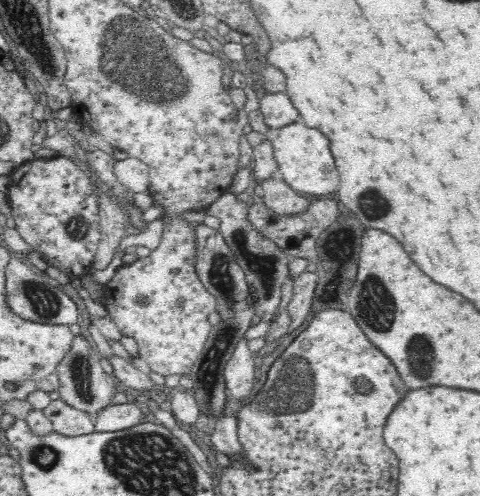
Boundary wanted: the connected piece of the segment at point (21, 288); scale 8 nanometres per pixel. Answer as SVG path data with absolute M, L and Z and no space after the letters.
M12 256L6 266L6 298L14 313L20 318L32 322L68 325L78 324L78 308L72 298L68 297L60 286L52 284L48 275L40 274L40 270L32 270L24 262Z

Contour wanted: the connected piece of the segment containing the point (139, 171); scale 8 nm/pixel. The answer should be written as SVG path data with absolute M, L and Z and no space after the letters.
M134 157L116 160L113 166L115 179L132 194L149 190L148 172L148 165Z

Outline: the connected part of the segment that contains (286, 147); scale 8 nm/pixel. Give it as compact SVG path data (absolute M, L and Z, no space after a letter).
M293 123L271 132L274 156L279 166L279 176L294 190L306 192L306 194L330 194L338 190L338 170L332 158L330 140L308 126Z

